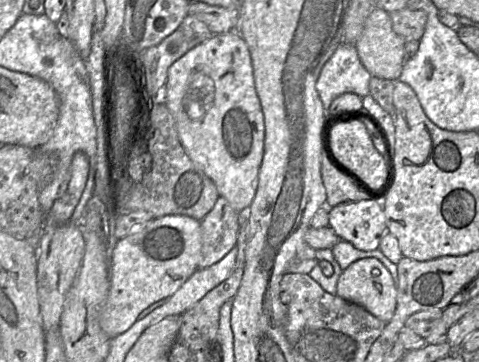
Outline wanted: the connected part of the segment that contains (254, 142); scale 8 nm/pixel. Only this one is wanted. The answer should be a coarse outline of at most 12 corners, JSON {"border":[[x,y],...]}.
{"border":[[213,34],[168,69],[188,157],[244,216],[265,124],[250,51]]}

